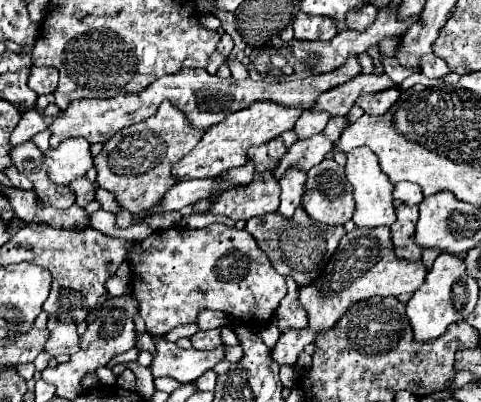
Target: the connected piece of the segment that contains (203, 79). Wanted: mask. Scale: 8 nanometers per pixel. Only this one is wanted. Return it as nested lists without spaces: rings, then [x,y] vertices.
[[[356,55],[348,57],[346,63],[330,73],[318,75],[318,77],[308,77],[300,81],[284,81],[284,83],[266,83],[266,81],[252,81],[244,79],[238,81],[234,77],[222,79],[218,75],[210,75],[204,69],[180,69],[180,73],[174,73],[174,77],[162,77],[154,83],[150,83],[146,89],[140,93],[120,93],[110,99],[82,99],[82,101],[72,101],[72,105],[62,111],[50,125],[52,137],[50,137],[50,147],[62,143],[64,139],[70,137],[84,137],[88,143],[106,143],[118,129],[124,129],[128,125],[140,123],[148,117],[152,117],[162,101],[170,101],[174,107],[178,107],[184,115],[186,121],[194,129],[210,129],[212,125],[220,123],[228,111],[240,111],[256,101],[274,101],[280,105],[290,105],[290,107],[302,107],[310,109],[316,99],[324,93],[330,91],[342,83],[348,83],[350,79],[358,77],[362,73],[360,61]]]

